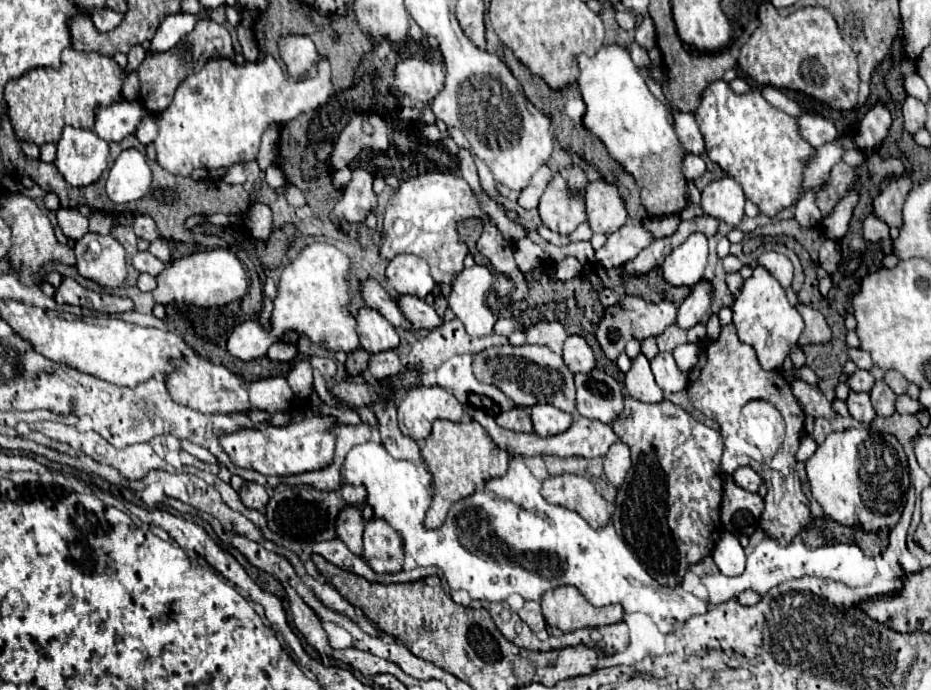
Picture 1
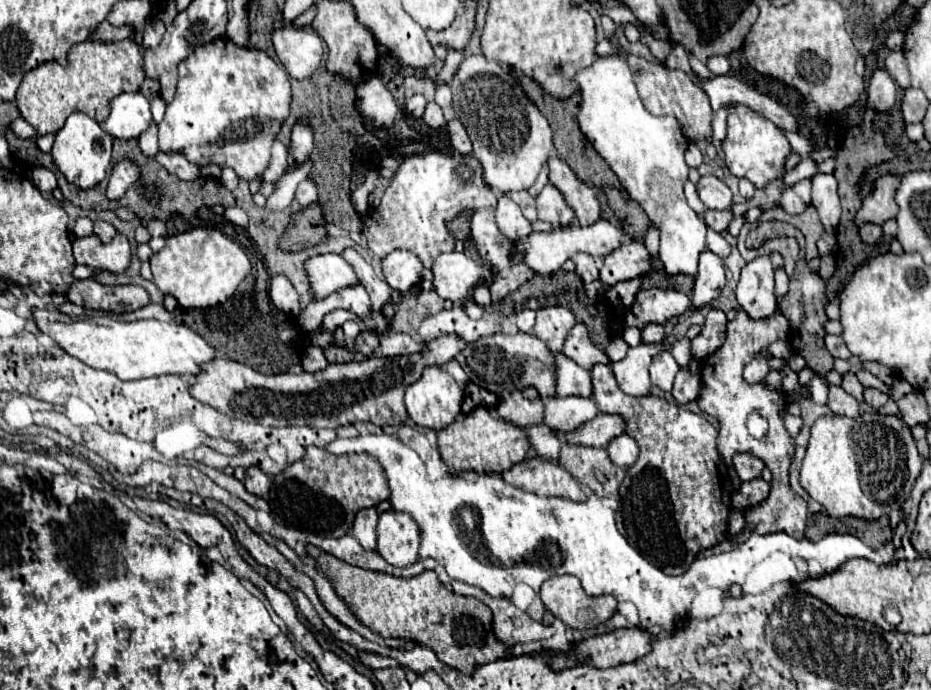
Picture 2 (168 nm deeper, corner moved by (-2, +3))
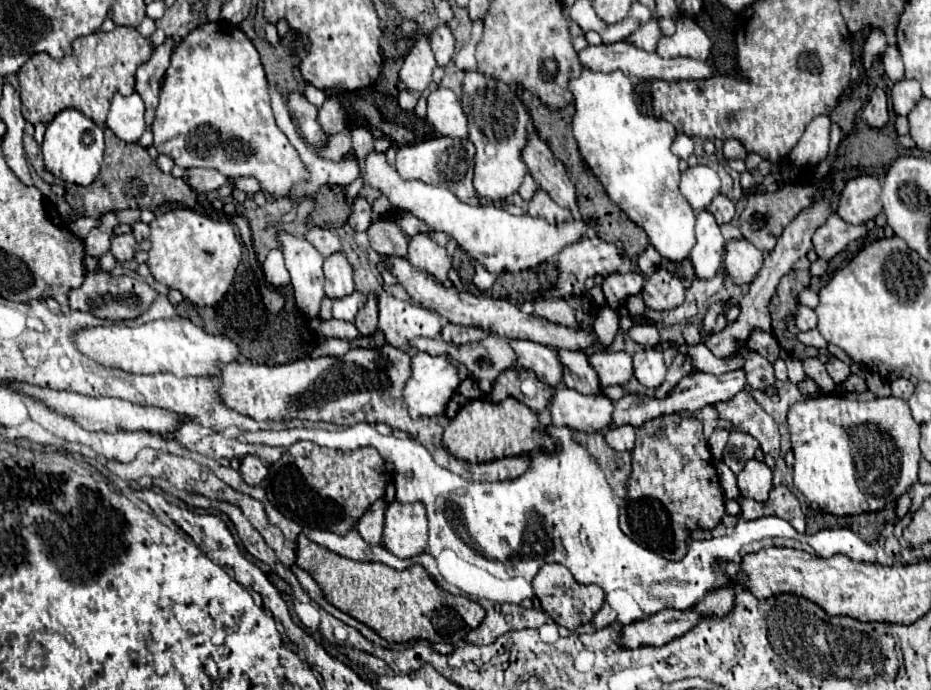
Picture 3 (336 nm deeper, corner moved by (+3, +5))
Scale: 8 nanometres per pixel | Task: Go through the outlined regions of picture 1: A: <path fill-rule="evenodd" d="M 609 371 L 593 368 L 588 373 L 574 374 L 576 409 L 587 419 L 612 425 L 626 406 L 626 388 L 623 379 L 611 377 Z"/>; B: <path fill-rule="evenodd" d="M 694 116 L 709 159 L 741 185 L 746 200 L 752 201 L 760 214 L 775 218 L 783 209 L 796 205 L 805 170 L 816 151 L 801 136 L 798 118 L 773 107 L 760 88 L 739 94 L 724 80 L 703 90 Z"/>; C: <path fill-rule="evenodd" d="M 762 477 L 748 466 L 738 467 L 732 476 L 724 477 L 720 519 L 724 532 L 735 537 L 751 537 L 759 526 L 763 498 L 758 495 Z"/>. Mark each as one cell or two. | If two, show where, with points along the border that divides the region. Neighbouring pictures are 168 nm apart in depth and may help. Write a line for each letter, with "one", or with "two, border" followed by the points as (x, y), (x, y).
A: one
B: one
C: two, border (732, 476), (731, 478), (739, 486), (756, 493)

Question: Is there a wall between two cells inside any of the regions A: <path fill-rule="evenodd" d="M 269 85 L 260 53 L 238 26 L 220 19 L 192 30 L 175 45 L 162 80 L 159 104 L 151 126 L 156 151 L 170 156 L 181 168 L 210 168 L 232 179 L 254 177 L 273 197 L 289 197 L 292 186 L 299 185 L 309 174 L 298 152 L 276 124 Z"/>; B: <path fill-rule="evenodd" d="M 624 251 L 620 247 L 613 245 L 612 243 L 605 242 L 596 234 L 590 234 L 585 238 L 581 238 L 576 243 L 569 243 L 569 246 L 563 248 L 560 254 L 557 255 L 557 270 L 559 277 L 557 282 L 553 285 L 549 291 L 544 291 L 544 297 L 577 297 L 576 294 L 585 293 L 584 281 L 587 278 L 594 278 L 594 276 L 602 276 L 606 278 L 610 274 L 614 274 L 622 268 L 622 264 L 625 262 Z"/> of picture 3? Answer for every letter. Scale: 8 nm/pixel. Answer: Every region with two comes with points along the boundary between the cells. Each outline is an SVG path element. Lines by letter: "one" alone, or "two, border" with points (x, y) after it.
A: one
B: one

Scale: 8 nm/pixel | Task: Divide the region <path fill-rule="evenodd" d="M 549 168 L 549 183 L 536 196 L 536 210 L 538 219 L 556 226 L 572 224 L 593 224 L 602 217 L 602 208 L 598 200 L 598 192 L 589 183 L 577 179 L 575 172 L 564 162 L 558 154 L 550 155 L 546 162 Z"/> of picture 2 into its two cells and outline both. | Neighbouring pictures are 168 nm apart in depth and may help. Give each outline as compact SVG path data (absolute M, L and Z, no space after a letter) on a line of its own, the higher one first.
M558 154L550 155L546 162L549 168L549 183L561 192L565 202L576 216L576 224L593 224L602 217L598 192L589 183L577 179L575 172Z
M547 183L536 196L538 219L556 226L572 225L576 222L573 210L565 202L561 192Z

